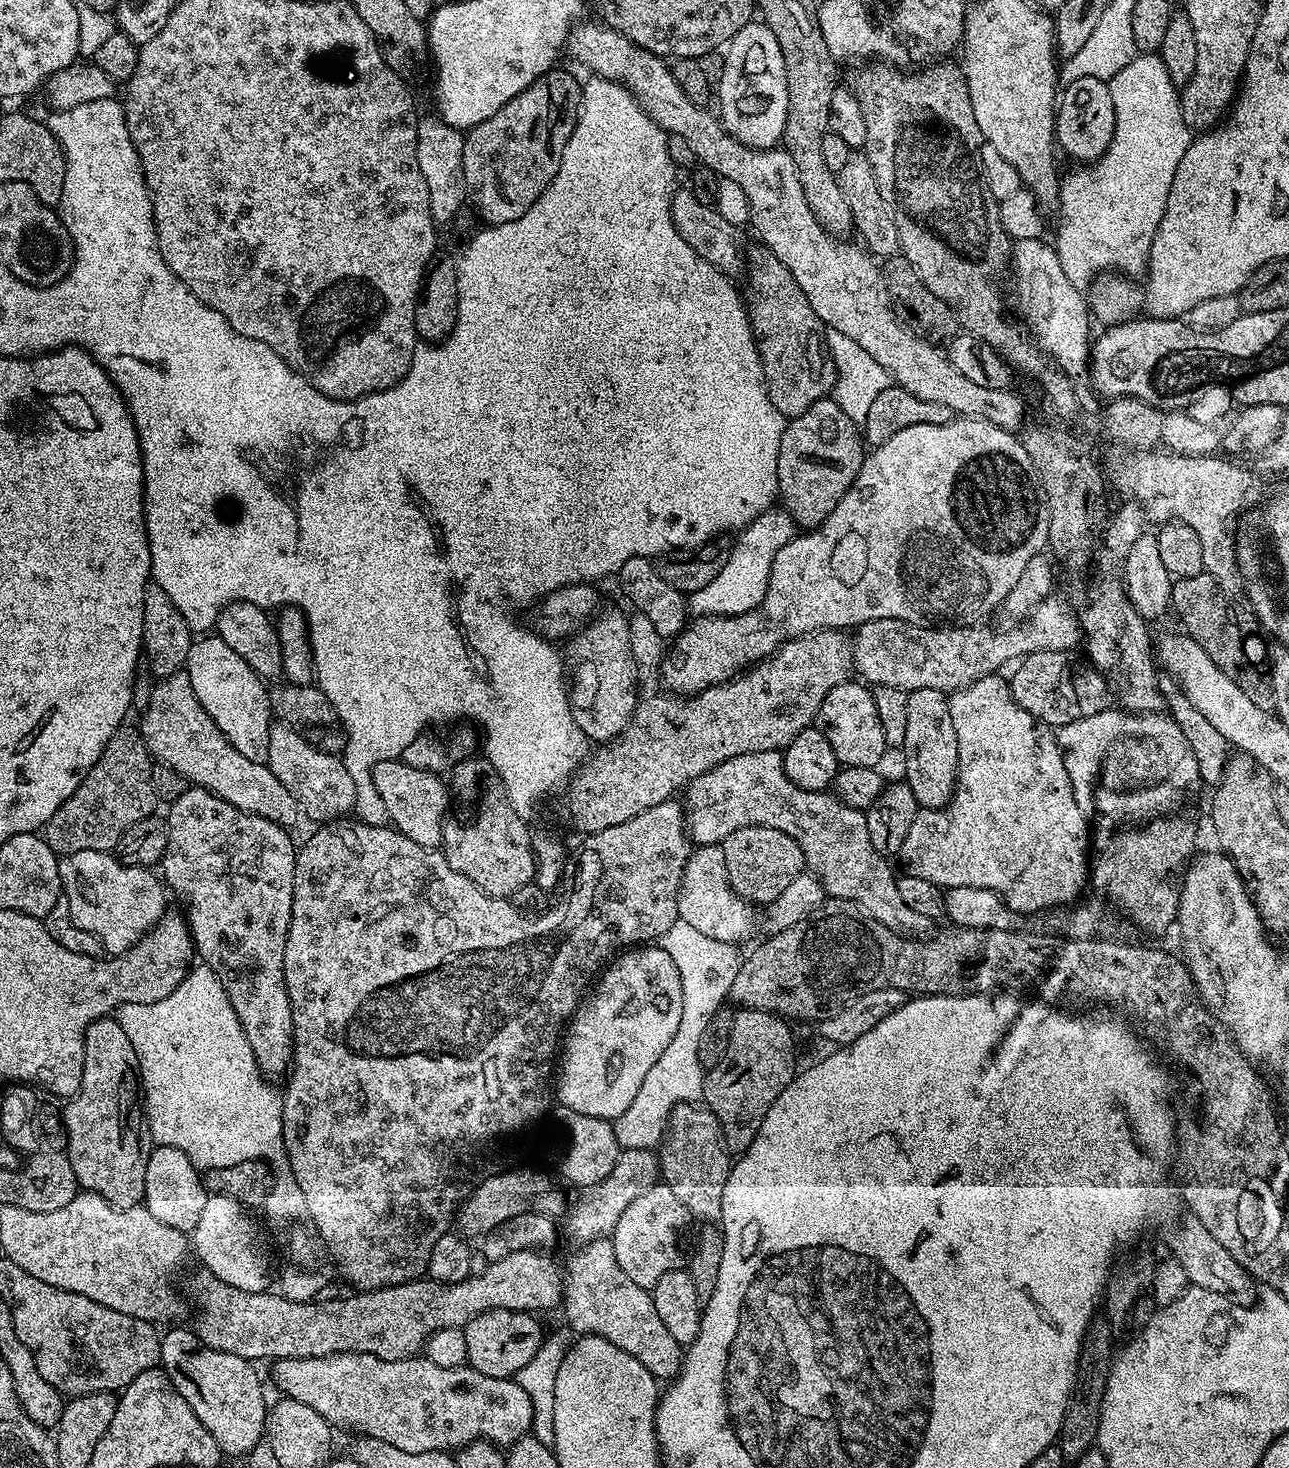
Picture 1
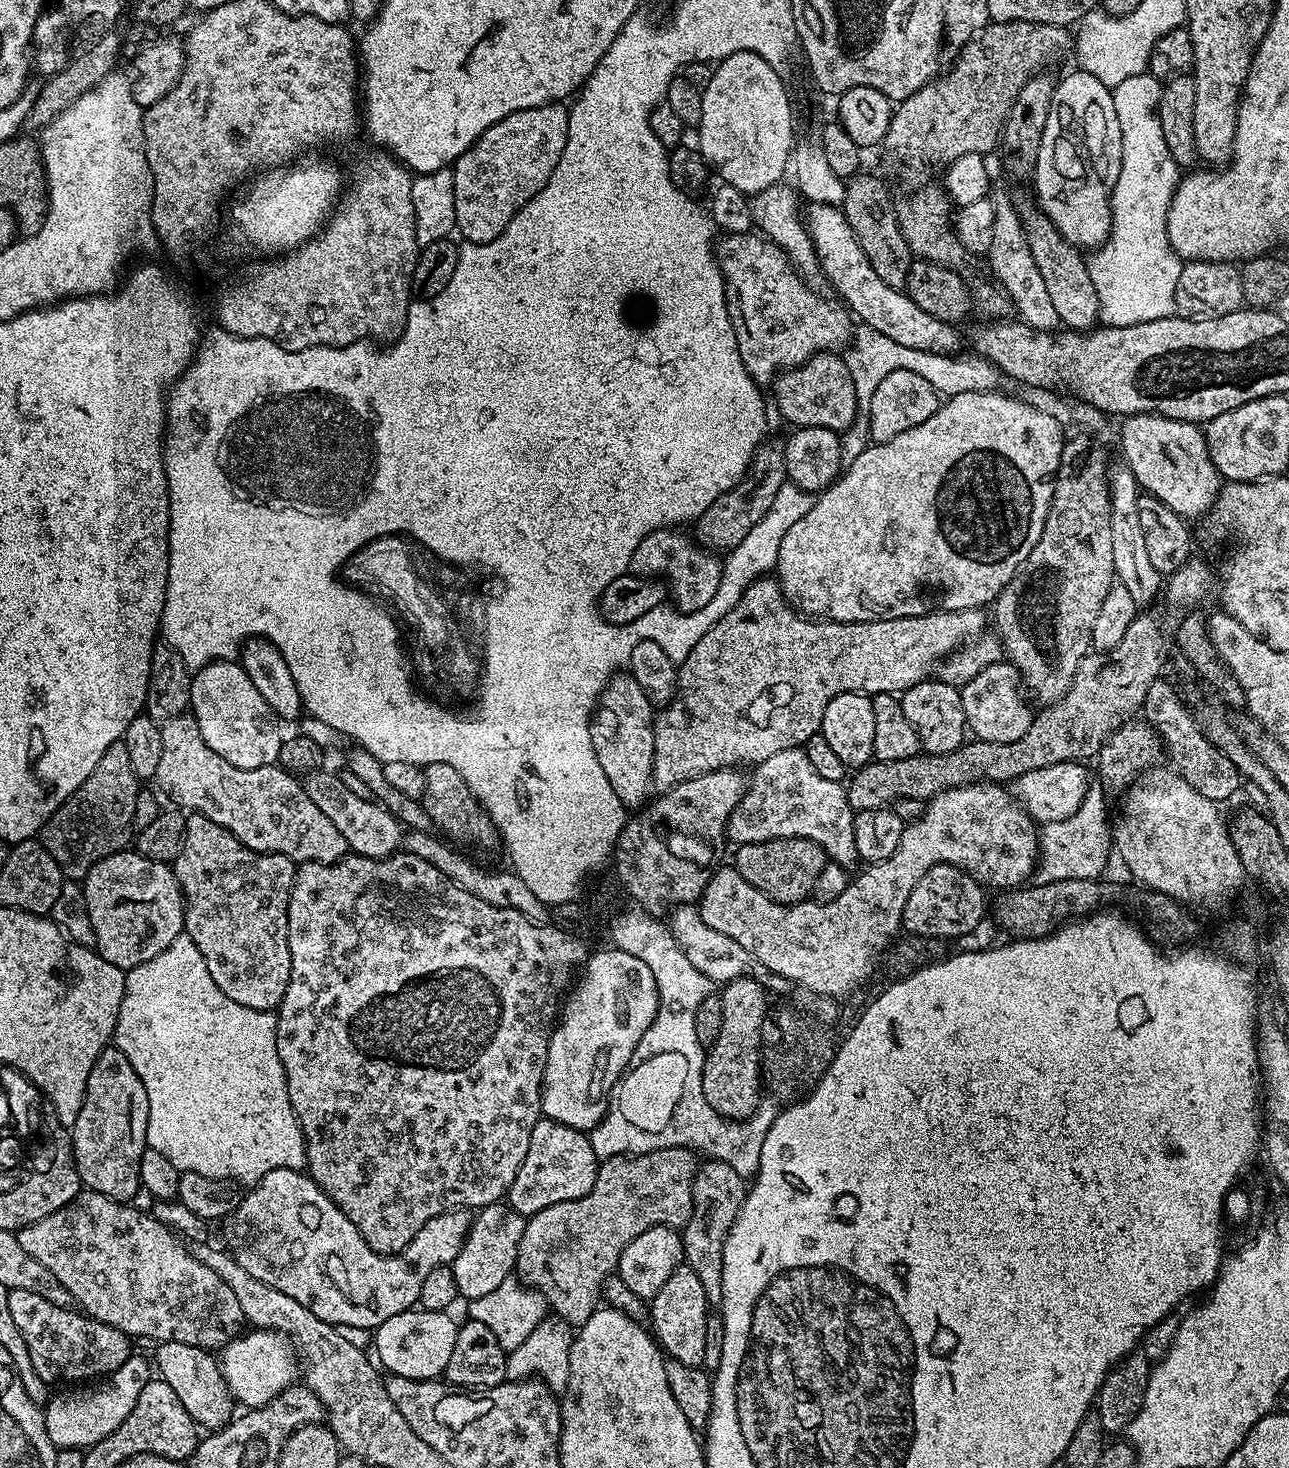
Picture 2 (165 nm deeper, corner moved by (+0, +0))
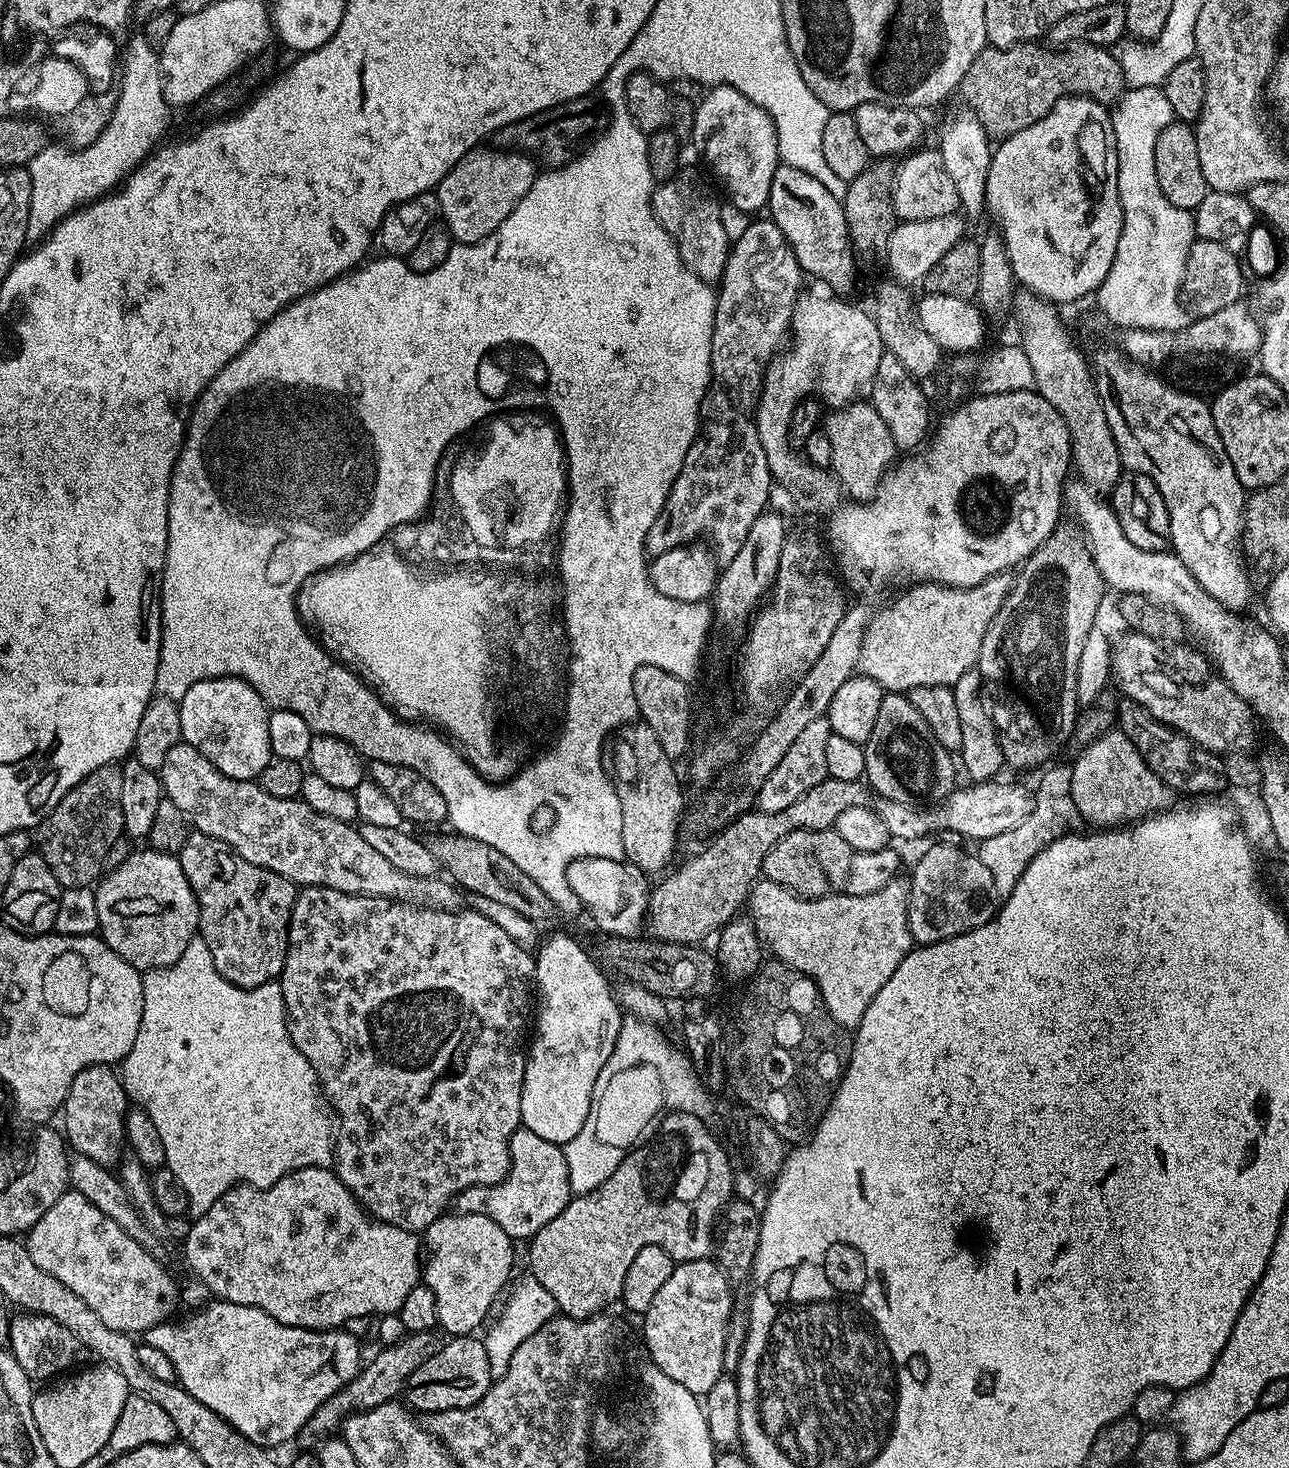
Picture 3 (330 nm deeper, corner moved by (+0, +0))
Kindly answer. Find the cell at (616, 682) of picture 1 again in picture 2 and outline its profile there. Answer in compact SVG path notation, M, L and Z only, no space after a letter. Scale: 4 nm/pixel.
M630 674L613 676L600 693L592 718L592 745L602 765L602 774L610 778L610 786L614 786L614 794L618 794L625 809L639 809L649 799L648 791L651 793L654 788L654 706Z

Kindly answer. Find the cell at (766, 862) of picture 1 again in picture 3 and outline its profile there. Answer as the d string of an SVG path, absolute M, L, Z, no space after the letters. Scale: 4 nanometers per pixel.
M799 828L790 834L786 834L766 854L762 869L763 879L772 880L784 888L790 889L805 900L817 900L819 896L830 896L839 893L846 882L846 874L850 874L850 858L853 851L850 846L846 846L846 841L836 832L835 828L826 830L806 830Z

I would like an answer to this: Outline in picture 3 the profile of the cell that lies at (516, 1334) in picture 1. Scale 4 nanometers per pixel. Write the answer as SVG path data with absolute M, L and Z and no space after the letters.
M472 1334L454 1336L445 1339L441 1343L438 1354L422 1362L422 1366L418 1366L414 1374L410 1374L402 1396L409 1409L417 1413L435 1414L451 1408L474 1406L488 1393L493 1383L494 1378L490 1374L490 1358L486 1358L483 1339Z

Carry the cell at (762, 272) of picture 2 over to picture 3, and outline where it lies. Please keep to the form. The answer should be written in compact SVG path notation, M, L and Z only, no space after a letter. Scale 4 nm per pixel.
M801 291L792 308L790 346L765 367L760 399L756 401L756 429L758 442L762 442L762 450L766 450L766 466L770 466L773 481L792 495L793 502L802 511L828 518L842 504L840 481L829 469L810 463L788 437L794 406L813 394L818 394L832 410L847 408L853 402L871 397L878 362L882 362L886 353L882 334L878 334L878 326L869 313L867 316L839 295L823 296L820 292L808 291Z

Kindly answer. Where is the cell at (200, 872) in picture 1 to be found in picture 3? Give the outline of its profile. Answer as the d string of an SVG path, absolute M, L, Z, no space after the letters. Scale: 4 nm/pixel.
M198 831L189 835L186 846L178 855L200 907L199 935L203 936L206 946L210 946L210 954L214 958L218 974L222 974L239 988L257 988L273 983L286 962L288 927L296 905L297 885L282 878L282 874L274 874L274 870L266 870L262 866L254 866L254 862L246 862L246 858L239 856L226 842Z

